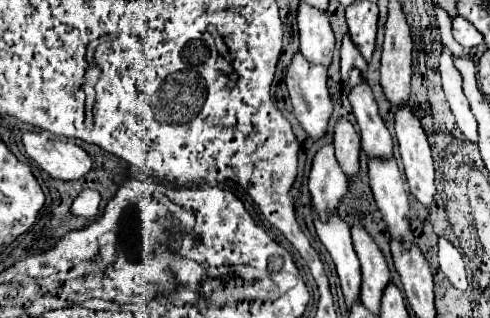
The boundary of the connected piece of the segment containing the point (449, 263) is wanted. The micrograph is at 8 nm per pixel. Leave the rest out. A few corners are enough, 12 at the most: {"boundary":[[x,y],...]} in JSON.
{"boundary":[[439,237],[439,269],[459,289],[469,287],[459,251]]}

